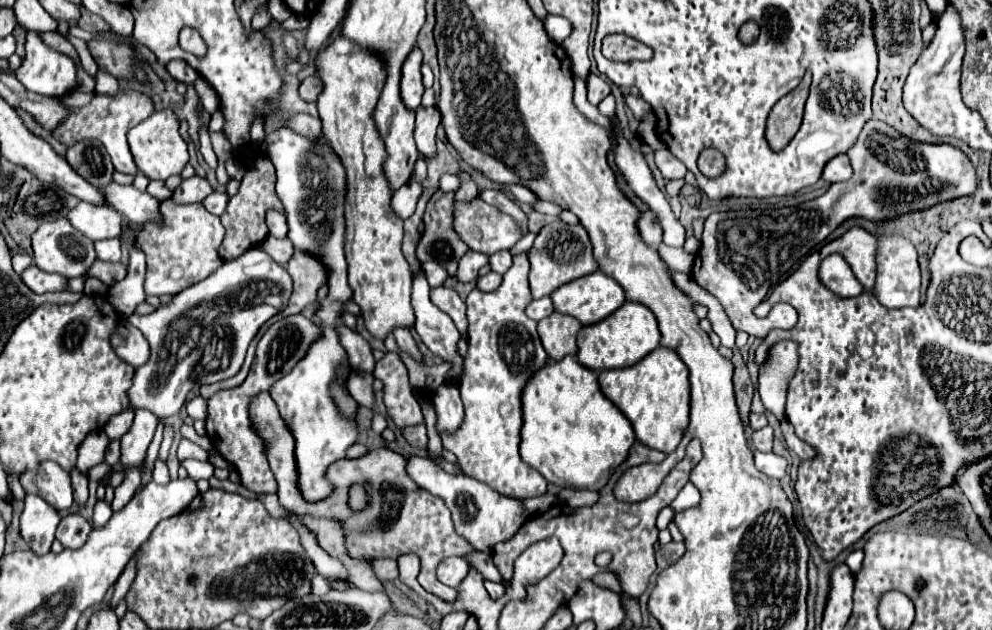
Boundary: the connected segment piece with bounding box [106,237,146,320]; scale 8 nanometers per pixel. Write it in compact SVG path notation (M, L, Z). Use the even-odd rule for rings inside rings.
M136 237L130 245L130 265L128 275L110 287L106 299L120 313L123 319L128 319L134 313L134 307L144 301L144 280L146 274L146 255L136 247Z

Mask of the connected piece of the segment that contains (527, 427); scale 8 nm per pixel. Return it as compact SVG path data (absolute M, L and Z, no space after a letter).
M564 357L562 361L548 359L546 367L536 371L522 391L520 457L548 483L558 487L598 491L602 485L606 485L612 471L626 459L630 445L636 441L630 421L626 421L618 407L602 395L596 375L596 371L582 367L576 357Z

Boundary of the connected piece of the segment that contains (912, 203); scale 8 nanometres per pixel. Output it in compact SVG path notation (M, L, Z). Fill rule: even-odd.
M870 119L862 127L856 143L848 149L848 157L854 169L852 179L830 185L830 189L814 201L796 207L766 211L744 209L706 217L702 247L695 255L692 277L724 305L734 329L758 338L766 337L773 329L792 329L798 314L790 304L779 303L767 317L759 319L752 309L766 297L776 281L788 275L844 219L858 215L880 221L892 215L926 209L934 203L968 195L970 185L976 183L976 171L960 149L910 141L876 119Z

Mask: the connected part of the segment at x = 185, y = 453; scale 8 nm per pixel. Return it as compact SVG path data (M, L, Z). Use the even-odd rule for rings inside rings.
M182 439L180 445L178 445L178 459L182 461L182 459L188 459L188 457L198 459L198 461L206 461L208 453L202 447L198 447L196 443L192 443L188 439Z

